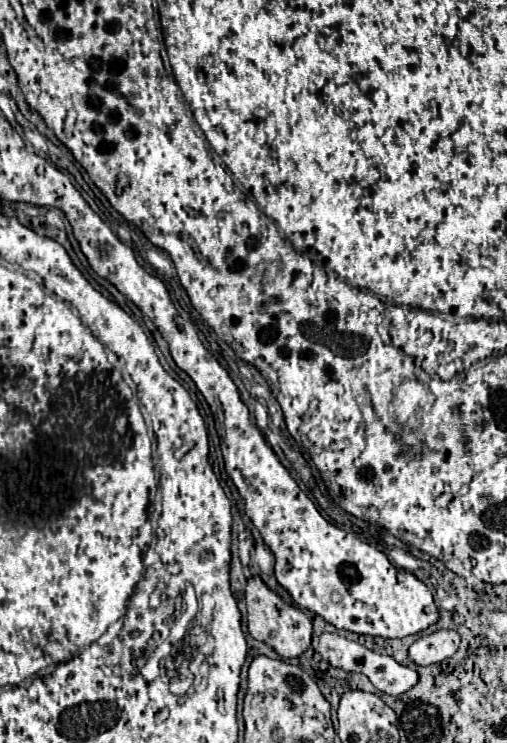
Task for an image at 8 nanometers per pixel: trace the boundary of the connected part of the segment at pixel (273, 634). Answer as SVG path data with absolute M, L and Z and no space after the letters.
M250 576L244 594L246 594L246 606L248 606L248 632L256 640L266 642L284 658L300 656L310 646L310 638L312 638L310 618L300 608L286 604L284 598L262 580L262 576Z

